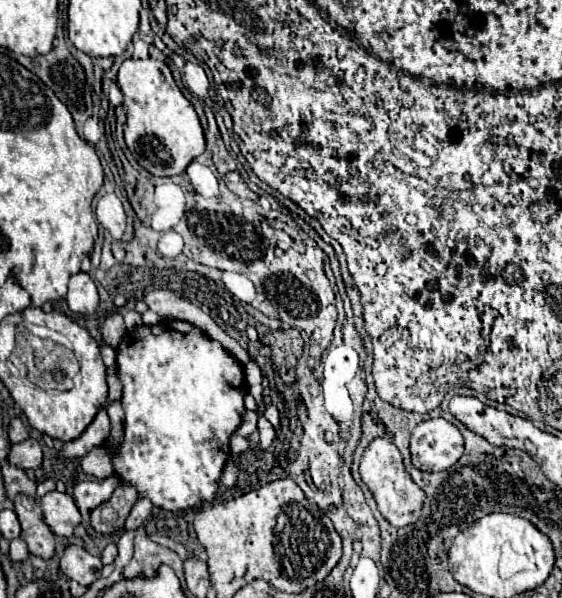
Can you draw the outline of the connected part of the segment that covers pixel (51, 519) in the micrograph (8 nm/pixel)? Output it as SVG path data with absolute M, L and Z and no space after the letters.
M57 490L47 492L45 496L39 498L41 512L43 512L43 522L51 528L53 534L71 538L73 530L81 522L81 514L69 494L61 494Z

